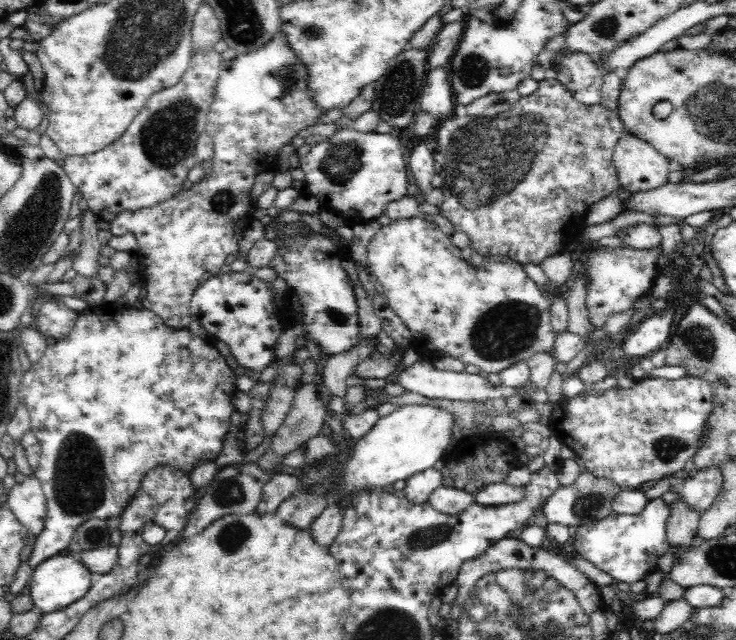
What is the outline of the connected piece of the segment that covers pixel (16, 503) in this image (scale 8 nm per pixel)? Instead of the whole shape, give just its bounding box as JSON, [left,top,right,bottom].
[6,473,47,537]

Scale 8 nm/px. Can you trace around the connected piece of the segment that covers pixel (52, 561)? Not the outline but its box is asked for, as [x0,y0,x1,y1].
[29,555,93,614]

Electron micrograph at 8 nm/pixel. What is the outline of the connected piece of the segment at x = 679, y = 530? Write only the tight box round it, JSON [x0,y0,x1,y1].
[666,496,701,549]

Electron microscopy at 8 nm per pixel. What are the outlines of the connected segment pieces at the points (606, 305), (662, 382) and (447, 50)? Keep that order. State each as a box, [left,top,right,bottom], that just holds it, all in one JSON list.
[[584,246,662,330],[549,376,713,491],[428,22,465,70]]

